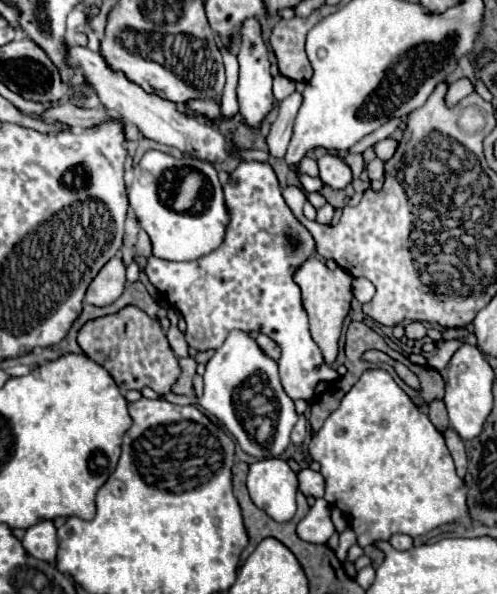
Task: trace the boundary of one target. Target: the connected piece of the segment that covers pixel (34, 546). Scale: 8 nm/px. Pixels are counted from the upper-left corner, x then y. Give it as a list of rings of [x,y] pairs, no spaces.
[[[39,521],[29,527],[23,537],[23,547],[33,557],[53,563],[57,555],[57,529],[53,521]]]

